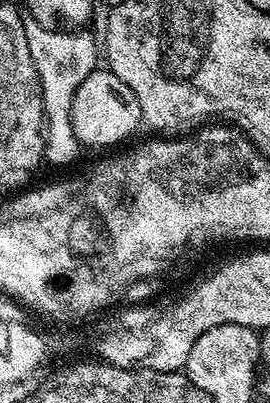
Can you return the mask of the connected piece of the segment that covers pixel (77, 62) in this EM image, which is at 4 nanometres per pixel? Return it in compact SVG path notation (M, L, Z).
M33 20L26 22L28 50L32 52L32 60L42 84L42 103L46 112L44 158L47 163L70 162L80 151L80 143L70 119L72 96L76 96L76 88L84 84L84 80L100 62L99 43L97 46L93 36L86 32L82 28L51 28Z

